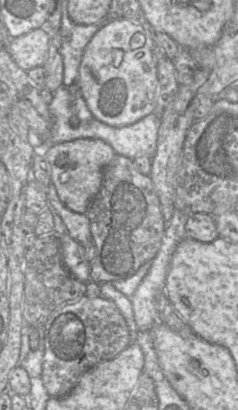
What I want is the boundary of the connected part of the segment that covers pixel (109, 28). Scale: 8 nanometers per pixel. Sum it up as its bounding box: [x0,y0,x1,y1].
[78,19,158,127]

